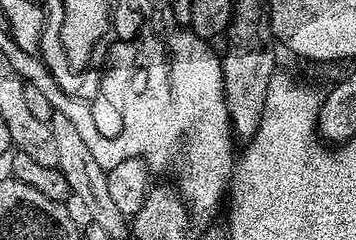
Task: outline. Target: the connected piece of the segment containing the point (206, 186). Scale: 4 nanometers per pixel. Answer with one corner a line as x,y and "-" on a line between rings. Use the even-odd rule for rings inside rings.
172,31
167,37
147,37
147,41
143,41
143,49
139,49
139,65
147,65
147,69
171,69
171,81
163,81
167,73
159,73
159,87
154,94
159,104
159,117
143,101
135,106
120,104
119,117
127,121
127,129
108,135
97,131
97,123
88,120
85,124
84,102
74,101
71,116
66,119
73,123
73,127
82,129
85,144
89,151
93,151
93,159
97,159
105,170
121,163
121,159
134,157
142,157
151,167
163,165
174,155
187,128
195,125
195,145
189,146
183,157
177,188
196,218
213,212
222,203
227,184
235,173
236,142
233,140
227,99
223,94
223,62
220,54
215,54
207,45
210,44
204,38
190,31
-
151,45
155,45
155,65
151,65
151,57
147,57
147,53
151,53

